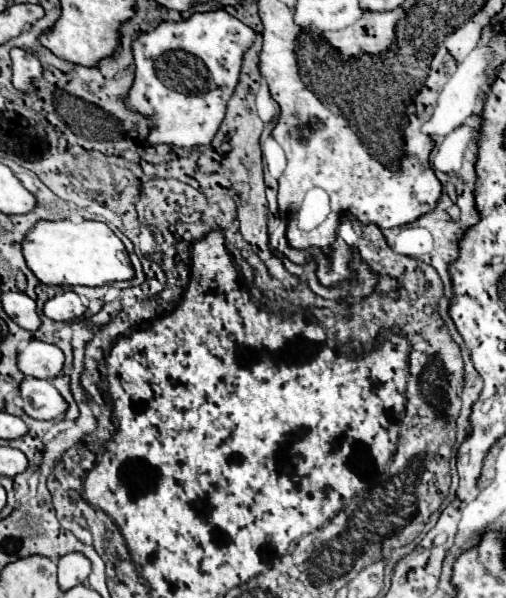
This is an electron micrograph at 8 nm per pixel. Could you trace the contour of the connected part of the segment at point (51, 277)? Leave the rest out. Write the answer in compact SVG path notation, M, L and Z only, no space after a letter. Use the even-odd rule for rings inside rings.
M38 220L22 240L22 254L34 276L50 286L102 286L104 282L130 280L134 276L122 240L104 222L96 220L80 224L70 220Z

